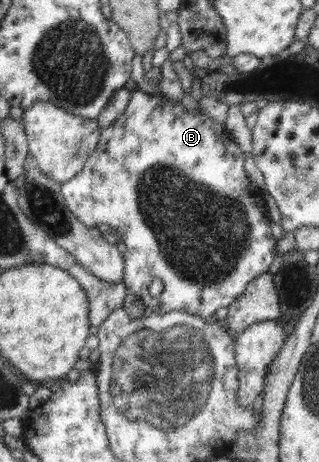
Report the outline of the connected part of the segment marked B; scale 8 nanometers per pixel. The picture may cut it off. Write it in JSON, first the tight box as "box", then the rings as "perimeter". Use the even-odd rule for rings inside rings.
{"box":[61,87,276,319],"perimeter":[[[136,87],[131,92],[125,112],[114,121],[113,125],[102,130],[96,149],[88,157],[84,169],[78,172],[76,177],[61,184],[61,194],[67,208],[84,225],[98,227],[98,225],[106,223],[106,225],[121,233],[120,240],[126,245],[126,251],[123,252],[125,265],[123,284],[126,286],[126,292],[139,297],[144,305],[152,307],[156,314],[178,310],[205,319],[213,316],[220,307],[228,307],[245,290],[250,281],[268,272],[268,268],[274,261],[276,239],[274,239],[270,230],[271,219],[267,216],[263,192],[254,186],[246,176],[244,160],[245,154],[242,148],[231,139],[224,124],[216,123],[203,111],[188,112],[181,102],[168,100],[161,92],[159,94],[146,94]],[[154,279],[160,279],[164,284],[161,295],[158,295],[158,297],[152,297],[148,292],[148,286]]]}

